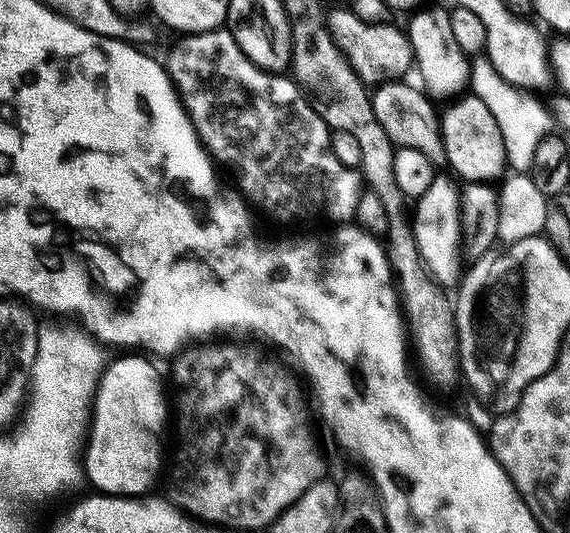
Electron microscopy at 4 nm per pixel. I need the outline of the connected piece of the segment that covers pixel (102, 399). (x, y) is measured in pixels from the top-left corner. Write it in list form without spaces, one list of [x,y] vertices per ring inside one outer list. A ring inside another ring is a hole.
[[[145,356],[117,358],[102,369],[92,398],[91,421],[87,426],[87,441],[83,446],[83,474],[94,491],[118,496],[145,496],[161,474],[161,433],[165,421],[170,421],[171,406],[165,403],[165,386],[161,374]]]

